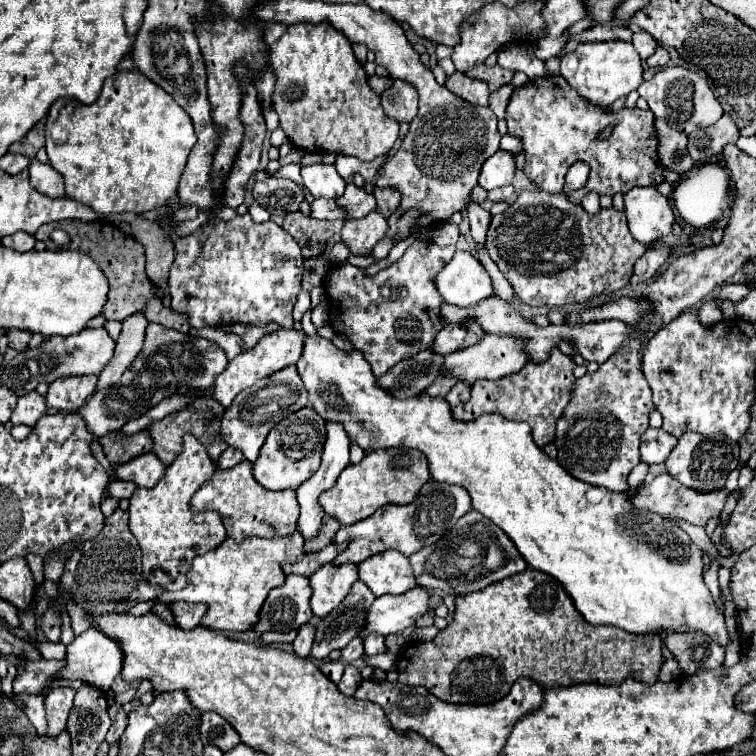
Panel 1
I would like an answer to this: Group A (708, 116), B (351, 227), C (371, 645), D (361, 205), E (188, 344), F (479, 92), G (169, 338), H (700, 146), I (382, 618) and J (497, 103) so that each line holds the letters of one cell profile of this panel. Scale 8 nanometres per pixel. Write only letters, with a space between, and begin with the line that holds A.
A
B
C
D
E G
F
H
I
J

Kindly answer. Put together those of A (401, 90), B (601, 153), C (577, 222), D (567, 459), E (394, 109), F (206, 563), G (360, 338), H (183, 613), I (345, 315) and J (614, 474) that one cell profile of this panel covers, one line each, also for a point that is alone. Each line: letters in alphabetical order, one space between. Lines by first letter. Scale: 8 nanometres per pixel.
A E
B
C
D J
F
G I
H

